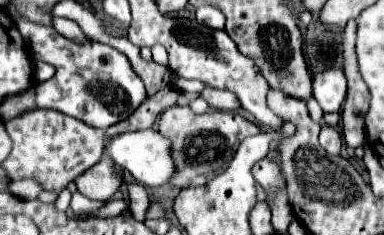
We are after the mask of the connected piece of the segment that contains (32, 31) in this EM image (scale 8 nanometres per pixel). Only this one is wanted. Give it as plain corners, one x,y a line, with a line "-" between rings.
22,16
17,17
16,27
19,28
21,36
25,38
29,54
33,56
33,60
43,60
43,62
55,66
55,70
57,70
51,80
35,86
37,108
53,108
53,110
59,110
67,116
79,118
93,128
109,128
109,126
125,120
127,116
131,116
139,108
139,104
145,100
145,86
143,86
141,78
131,70
129,58
123,52
119,52
117,48
99,44
99,42
91,42
91,40
87,44
81,44
81,46
73,44
65,36
57,34
55,28
43,28
39,24
27,24
27,19

